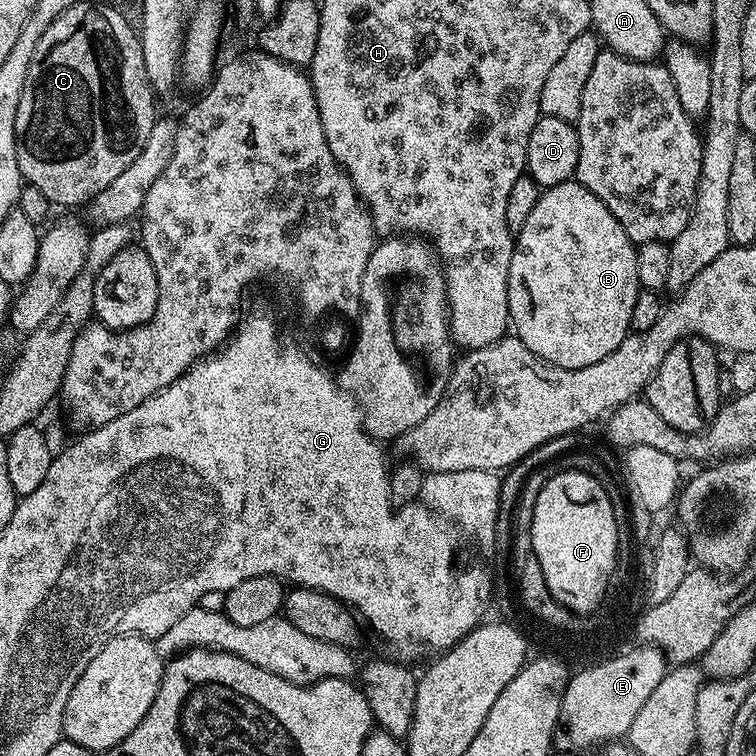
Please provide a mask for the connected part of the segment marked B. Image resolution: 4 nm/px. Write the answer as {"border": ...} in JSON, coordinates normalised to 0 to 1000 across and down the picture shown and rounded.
{"border":[[[754,237],[731,249],[718,250],[712,269],[706,271],[706,278],[701,282],[701,288],[696,288],[696,299],[690,299],[690,304],[681,308],[677,324],[675,362],[672,364],[672,422],[680,435],[680,443],[708,471],[713,471],[725,481],[739,487],[765,489],[770,484],[786,484],[786,479],[796,479],[796,474],[802,474],[802,468],[817,463],[817,458],[833,443],[839,399],[849,385],[844,373],[841,329],[843,324],[836,321],[828,304],[823,304],[817,288],[812,288],[812,283],[807,283],[807,278],[802,278],[799,269],[786,257],[780,257],[780,251],[775,251],[775,246],[770,246],[761,237]]]}

